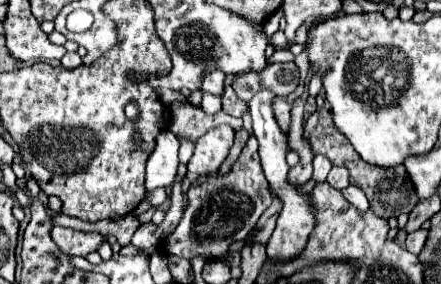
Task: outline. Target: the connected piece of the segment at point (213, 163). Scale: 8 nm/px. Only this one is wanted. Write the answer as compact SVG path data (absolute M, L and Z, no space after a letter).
M219 125L195 141L195 153L187 163L187 179L197 181L201 175L215 175L225 161L235 131L229 125Z

